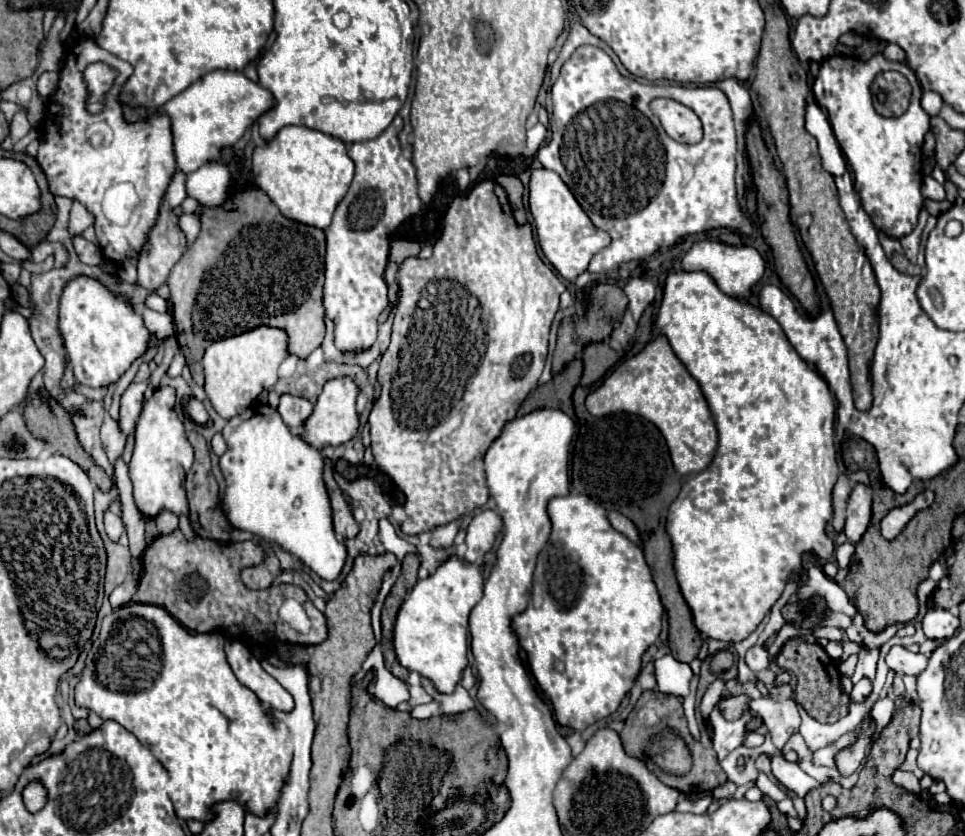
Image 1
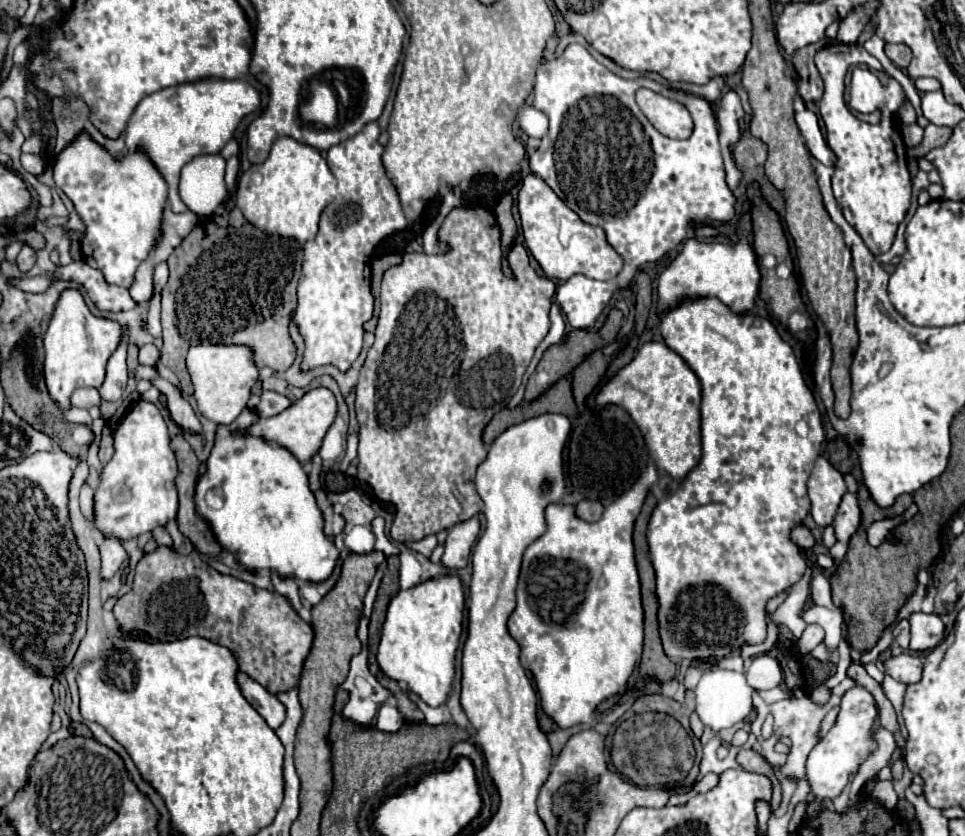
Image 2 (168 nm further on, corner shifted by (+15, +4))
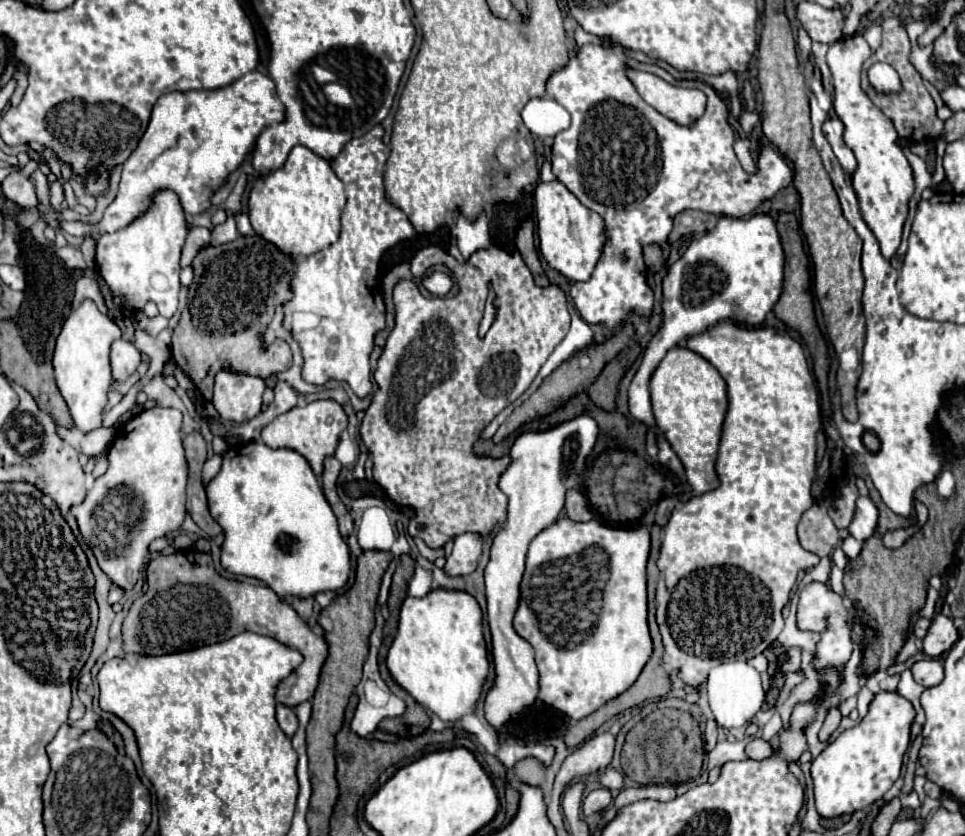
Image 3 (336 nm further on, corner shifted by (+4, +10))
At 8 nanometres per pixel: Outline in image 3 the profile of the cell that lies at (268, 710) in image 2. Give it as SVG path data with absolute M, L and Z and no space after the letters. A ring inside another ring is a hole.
M277 704L277 722L279 722L281 730L291 738L291 736L295 734L295 728L297 728L297 714L295 714L295 708Z

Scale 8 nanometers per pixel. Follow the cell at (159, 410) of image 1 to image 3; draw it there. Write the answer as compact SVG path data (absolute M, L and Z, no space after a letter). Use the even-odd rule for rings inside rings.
M153 406L121 426L107 454L107 472L95 480L85 502L73 508L83 538L93 550L101 570L123 590L135 586L149 542L175 532L185 520L187 462L181 444L181 420L179 410ZM119 486L127 490L117 490ZM123 532L127 532L125 546L105 546L105 536L115 538Z

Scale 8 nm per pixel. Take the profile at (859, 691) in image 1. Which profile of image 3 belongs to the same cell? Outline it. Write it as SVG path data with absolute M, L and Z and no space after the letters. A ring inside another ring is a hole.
M881 690L869 704L867 716L853 728L841 732L837 740L811 762L817 812L825 818L851 814L877 802L899 778L903 754L909 744L909 728L915 710L909 700L897 692Z

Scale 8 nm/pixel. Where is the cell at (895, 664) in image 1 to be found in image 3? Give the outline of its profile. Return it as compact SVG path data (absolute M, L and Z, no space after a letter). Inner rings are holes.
M931 658L931 660L919 660L911 666L915 682L921 686L929 688L935 686L943 680L943 660L941 658Z

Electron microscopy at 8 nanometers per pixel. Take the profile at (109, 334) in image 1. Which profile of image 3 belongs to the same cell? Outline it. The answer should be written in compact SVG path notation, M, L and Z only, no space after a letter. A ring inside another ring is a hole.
M83 300L81 306L69 314L57 336L53 354L55 380L71 410L75 428L81 432L89 432L101 426L101 412L107 404L107 390L111 388L109 348L121 336L121 328L109 316L101 314L93 300Z

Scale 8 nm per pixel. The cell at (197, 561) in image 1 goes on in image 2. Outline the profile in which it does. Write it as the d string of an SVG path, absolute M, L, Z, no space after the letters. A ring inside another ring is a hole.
M160 546L152 554L144 554L144 558L138 562L132 590L126 596L118 598L114 606L114 616L124 634L138 634L156 642L174 642L190 636L202 636L210 642L230 648L240 660L240 670L248 674L254 682L262 684L274 696L298 686L302 666L314 638L312 626L306 624L292 610L290 602L284 596L256 588L242 580L234 580L232 576L218 574L200 558L198 552L182 558L166 546Z

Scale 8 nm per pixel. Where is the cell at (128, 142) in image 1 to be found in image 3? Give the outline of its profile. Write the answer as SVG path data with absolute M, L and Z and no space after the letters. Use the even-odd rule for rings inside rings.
M157 190L153 204L141 216L137 216L125 228L103 234L97 240L97 270L111 286L113 292L121 292L129 298L133 308L143 308L147 300L157 302L159 314L171 318L177 310L179 294L179 256L187 236L187 222L183 206L173 190Z

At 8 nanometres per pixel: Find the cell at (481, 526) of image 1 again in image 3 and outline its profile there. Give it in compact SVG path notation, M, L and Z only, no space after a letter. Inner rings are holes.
M465 532L455 538L455 546L451 556L447 558L445 572L451 576L465 576L477 568L481 556L483 536L477 532Z

